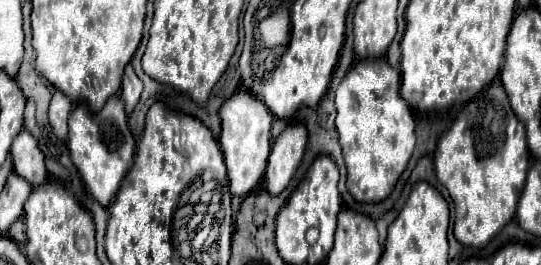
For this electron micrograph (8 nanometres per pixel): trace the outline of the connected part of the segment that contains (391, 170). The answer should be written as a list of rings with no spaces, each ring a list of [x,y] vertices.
[[[385,58],[357,62],[337,88],[335,126],[347,164],[347,188],[357,202],[385,200],[403,174],[415,148],[415,122],[399,94],[401,76]]]

